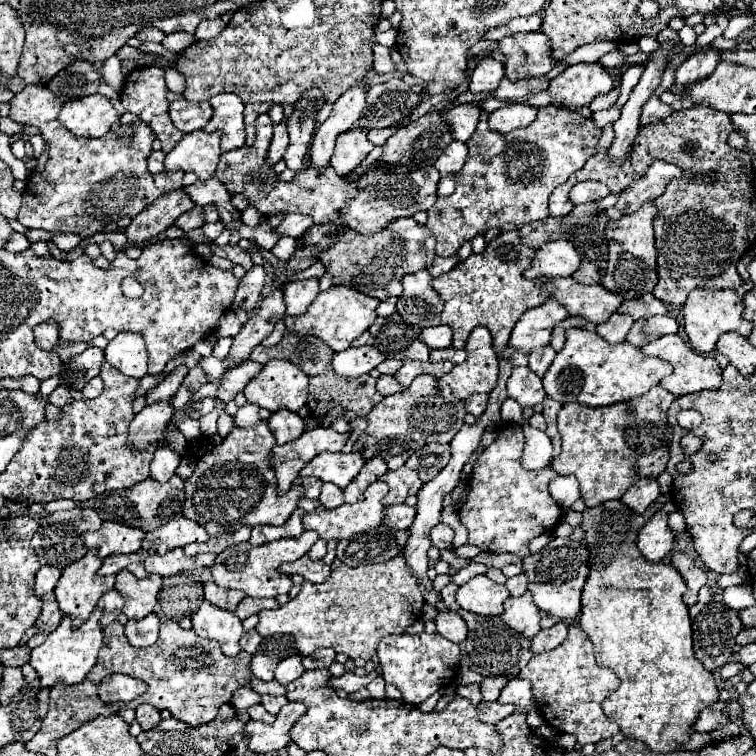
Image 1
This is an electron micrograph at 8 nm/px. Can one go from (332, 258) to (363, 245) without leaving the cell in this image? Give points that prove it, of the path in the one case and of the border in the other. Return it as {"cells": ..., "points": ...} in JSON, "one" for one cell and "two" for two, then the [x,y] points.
{"cells":"one","points":[[347,245]]}

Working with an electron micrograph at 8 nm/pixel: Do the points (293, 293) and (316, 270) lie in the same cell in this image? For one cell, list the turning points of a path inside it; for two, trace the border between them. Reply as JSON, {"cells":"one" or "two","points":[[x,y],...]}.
{"cells":"two","points":[[286,282],[292,283],[294,281],[301,281],[304,279],[319,279]]}

